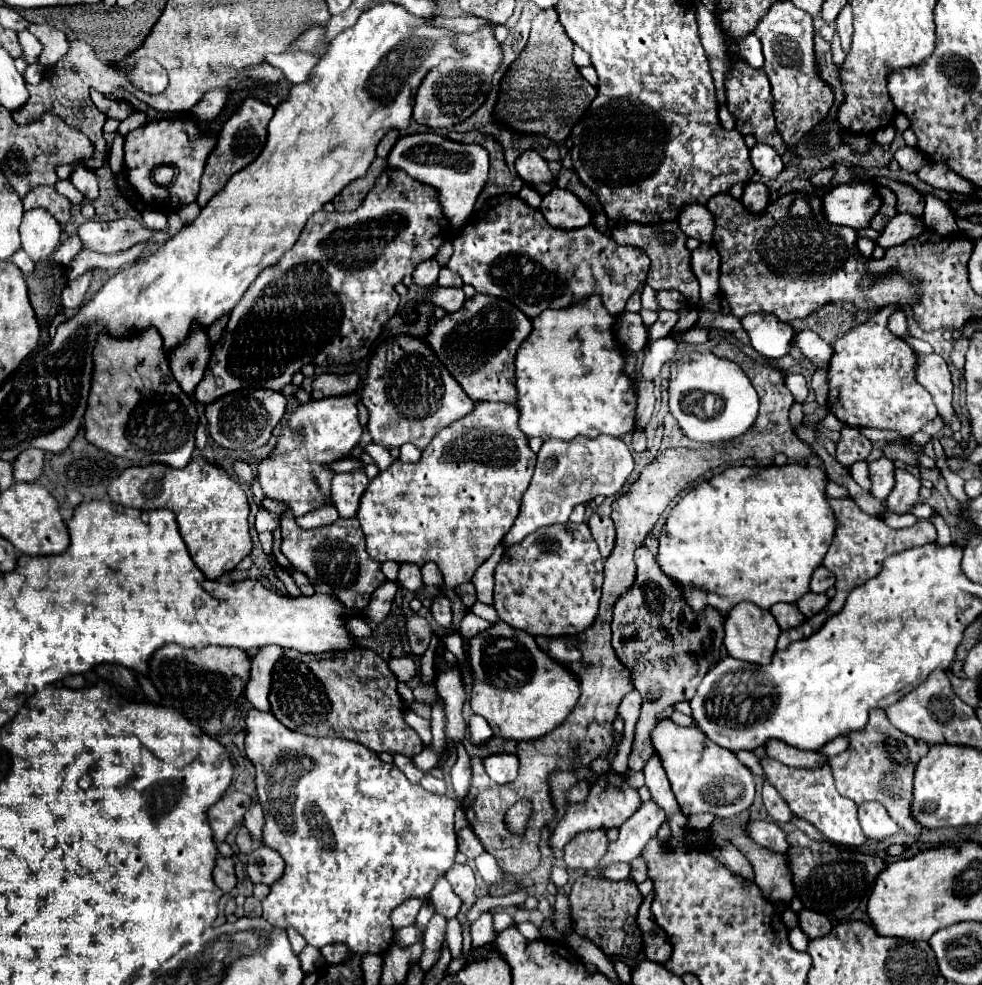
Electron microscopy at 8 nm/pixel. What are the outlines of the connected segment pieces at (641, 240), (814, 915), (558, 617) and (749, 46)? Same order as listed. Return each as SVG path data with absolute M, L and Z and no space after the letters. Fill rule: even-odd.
M619 222L611 228L611 236L619 244L631 244L651 258L651 270L647 276L647 284L659 292L659 290L697 290L697 278L691 272L691 252L687 250L685 242L687 236L679 230L677 222L657 222L651 226L635 224L635 222Z
M801 910L799 912L799 926L803 928L803 932L809 936L809 938L819 938L819 936L825 936L831 932L833 924L831 920L825 916L825 914L819 914L819 912L813 912L813 910Z
M555 524L539 528L523 542L505 550L495 570L493 608L515 630L531 636L575 636L587 630L597 616L603 584L603 558L587 524Z
M749 34L747 38L743 38L731 46L733 46L733 54L737 52L737 56L743 62L747 62L751 68L763 68L763 52L761 52L761 42L757 36Z

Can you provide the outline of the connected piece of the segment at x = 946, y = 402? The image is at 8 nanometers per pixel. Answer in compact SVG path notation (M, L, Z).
M917 354L915 362L915 374L917 382L923 384L935 398L935 406L939 410L939 416L951 430L959 430L961 422L957 420L953 406L951 406L951 396L953 396L953 384L951 384L951 374L947 368L947 362L939 354Z

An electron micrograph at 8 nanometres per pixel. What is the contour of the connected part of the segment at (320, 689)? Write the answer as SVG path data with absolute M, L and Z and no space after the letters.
M369 648L331 656L285 650L283 658L275 664L269 702L271 714L279 722L307 736L345 738L373 752L403 754L409 758L425 748L419 734L403 720L395 674L389 670L387 660Z

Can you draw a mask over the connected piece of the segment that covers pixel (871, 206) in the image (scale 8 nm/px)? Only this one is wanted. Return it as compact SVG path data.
M849 182L827 188L821 196L821 212L825 220L855 230L867 228L881 204L875 186L875 182Z

